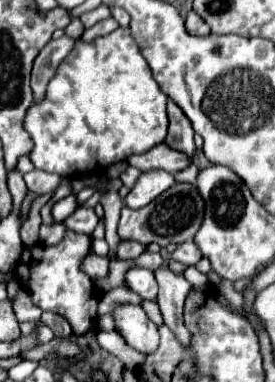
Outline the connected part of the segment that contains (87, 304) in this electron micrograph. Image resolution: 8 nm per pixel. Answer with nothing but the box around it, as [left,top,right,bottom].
[17,231,99,335]

